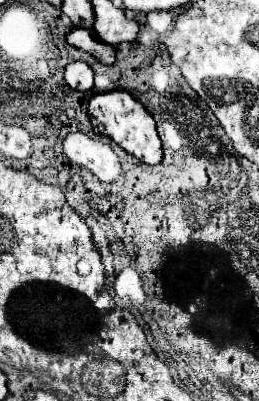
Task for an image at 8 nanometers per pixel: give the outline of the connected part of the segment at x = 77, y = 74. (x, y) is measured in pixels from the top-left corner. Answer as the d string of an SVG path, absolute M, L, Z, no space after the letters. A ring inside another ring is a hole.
M73 61L65 67L65 83L75 91L93 89L93 69L85 61Z

